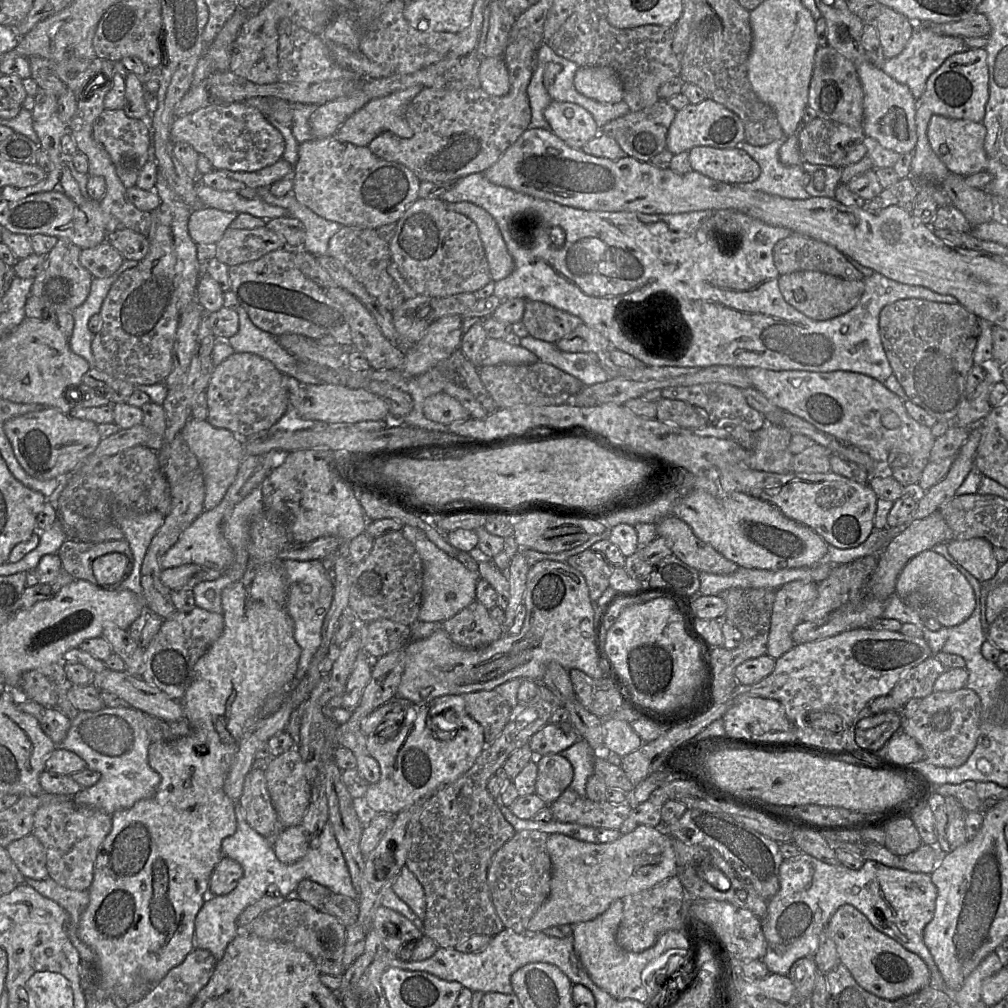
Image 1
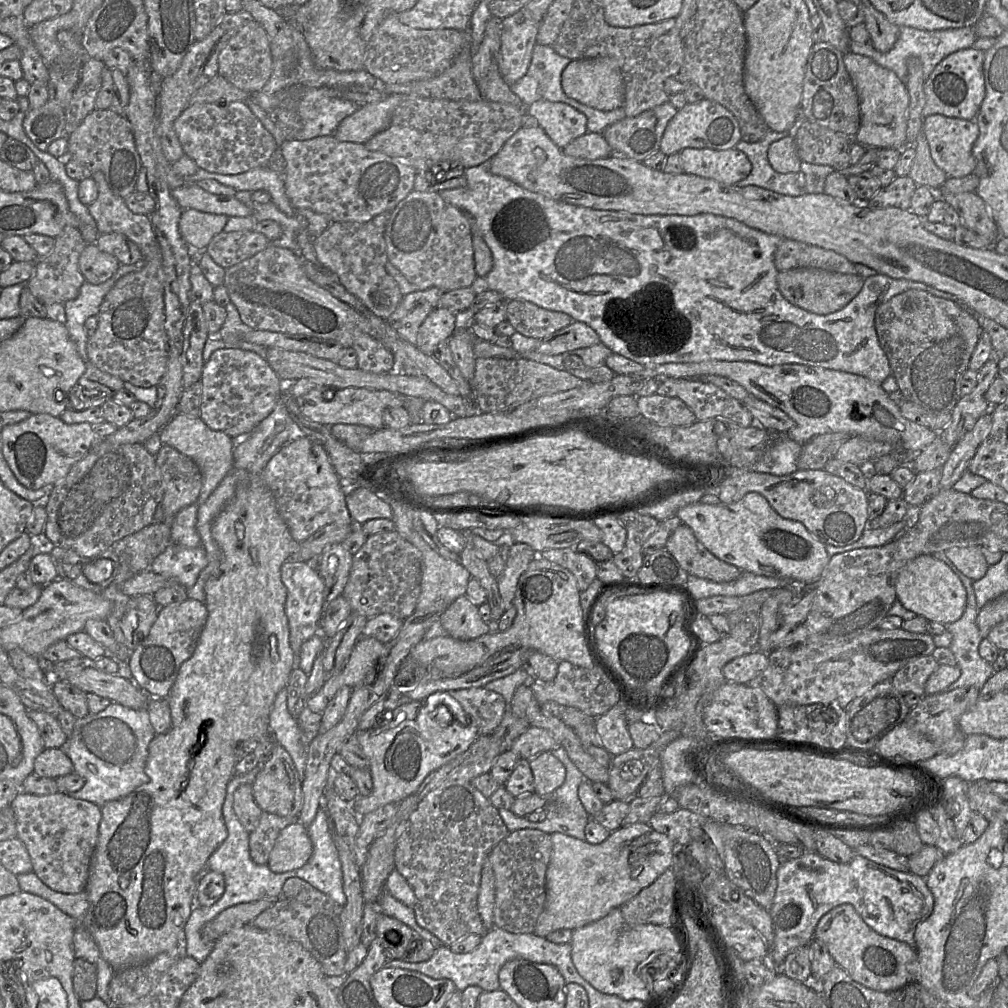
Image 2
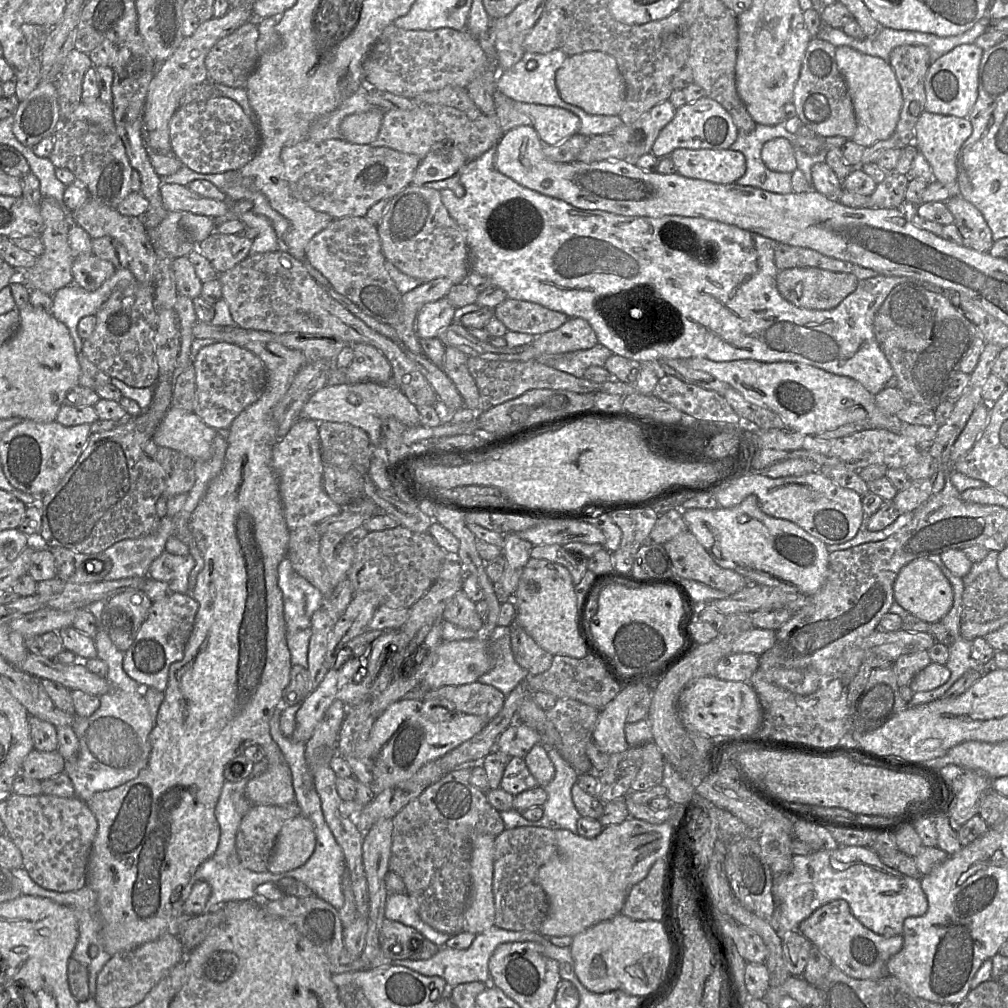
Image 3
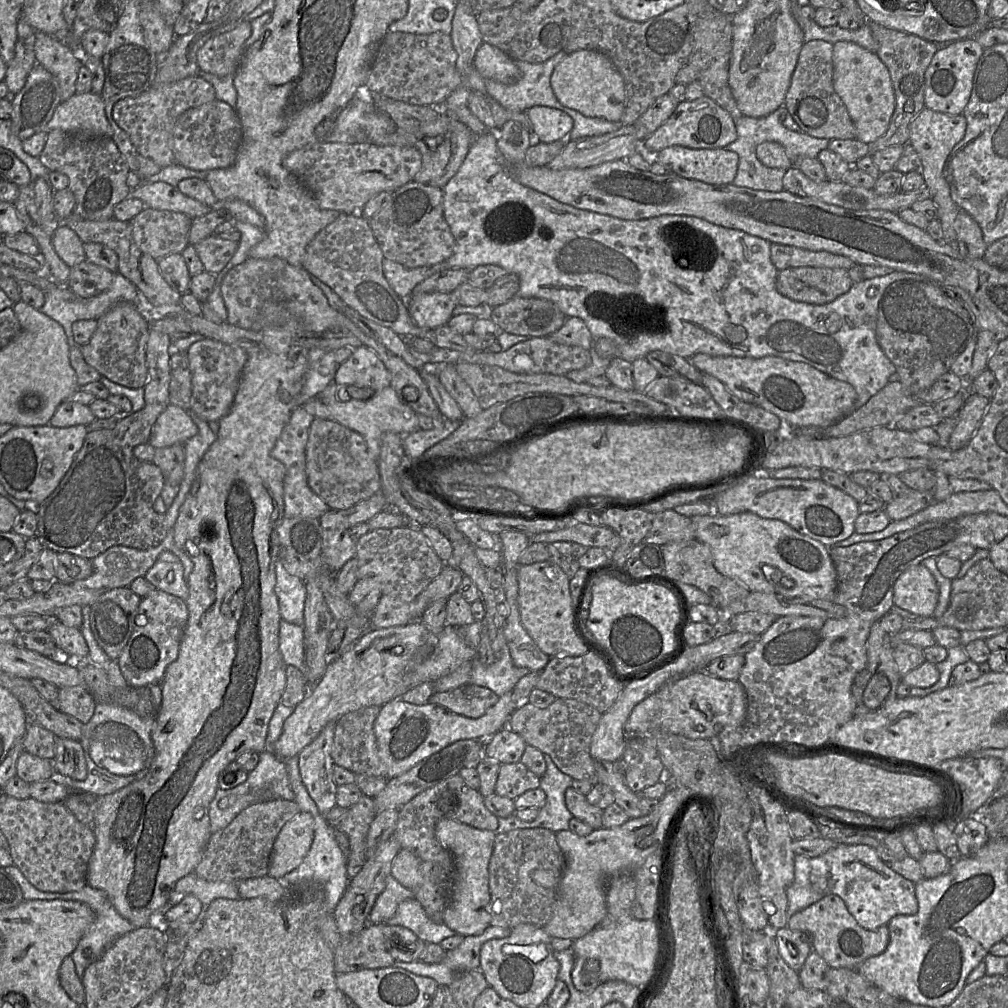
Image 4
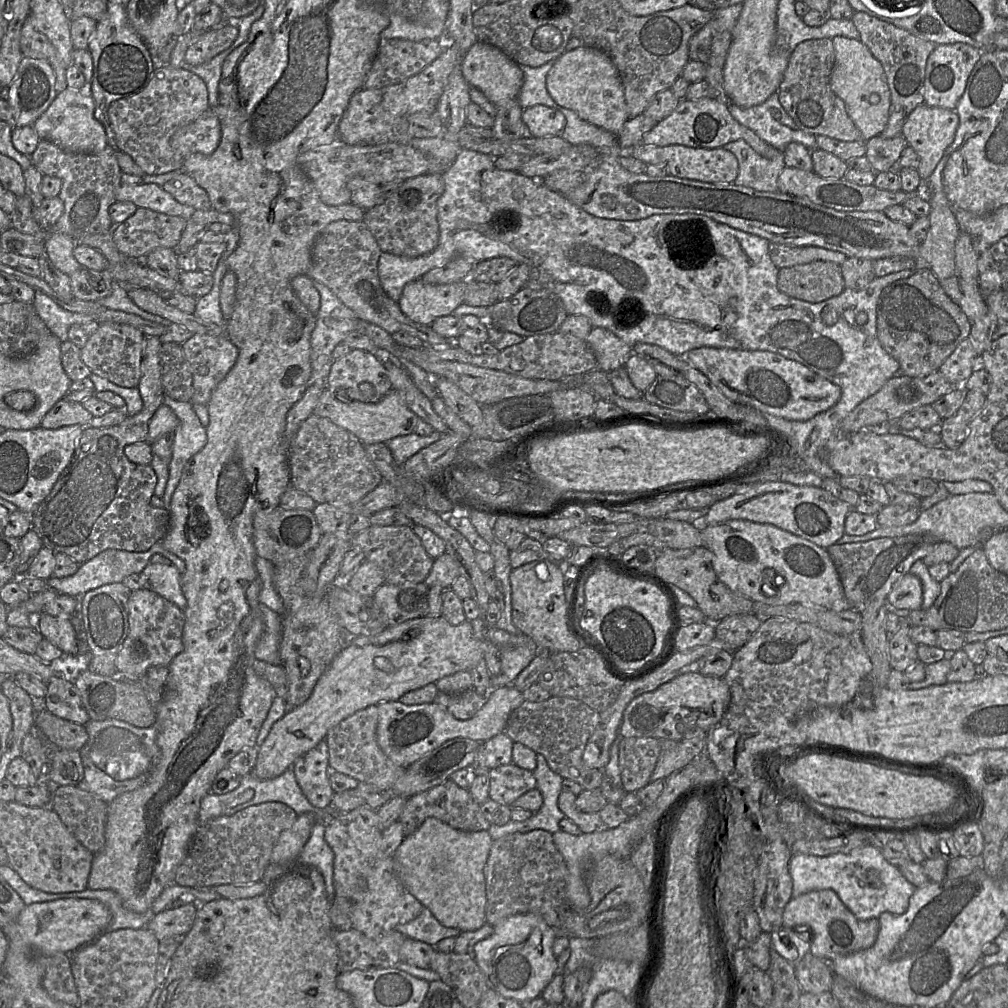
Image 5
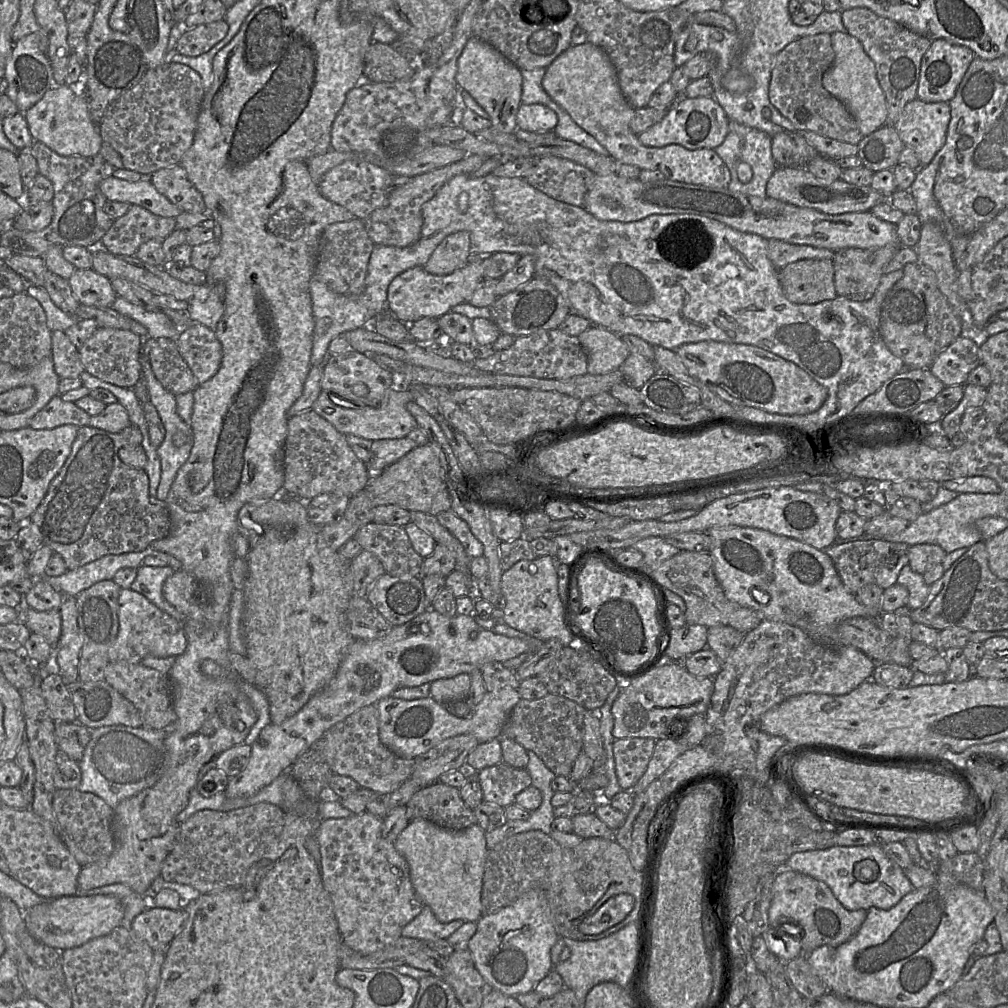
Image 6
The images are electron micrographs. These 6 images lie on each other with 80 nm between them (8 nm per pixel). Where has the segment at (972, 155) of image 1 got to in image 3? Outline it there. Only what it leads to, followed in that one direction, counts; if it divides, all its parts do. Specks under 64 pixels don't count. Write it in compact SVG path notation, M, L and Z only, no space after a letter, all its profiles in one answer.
M924 111L915 125L914 145L931 166L935 181L957 183L957 155L972 134L972 124L967 117L941 115Z

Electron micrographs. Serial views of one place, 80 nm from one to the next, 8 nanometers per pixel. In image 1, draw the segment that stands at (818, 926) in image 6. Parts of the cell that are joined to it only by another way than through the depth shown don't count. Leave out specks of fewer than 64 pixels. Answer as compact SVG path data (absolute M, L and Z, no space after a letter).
M846 904L839 907L831 916L826 928L829 937L835 942L840 963L847 967L856 982L866 991L886 1000L895 1000L930 985L930 971L926 963L918 955L878 931L854 906Z

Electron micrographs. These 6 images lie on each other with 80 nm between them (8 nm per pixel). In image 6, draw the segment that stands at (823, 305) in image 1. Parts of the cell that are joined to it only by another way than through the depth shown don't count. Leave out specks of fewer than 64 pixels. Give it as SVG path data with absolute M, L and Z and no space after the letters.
M804 259L779 270L784 295L794 304L816 304L837 297L830 259Z

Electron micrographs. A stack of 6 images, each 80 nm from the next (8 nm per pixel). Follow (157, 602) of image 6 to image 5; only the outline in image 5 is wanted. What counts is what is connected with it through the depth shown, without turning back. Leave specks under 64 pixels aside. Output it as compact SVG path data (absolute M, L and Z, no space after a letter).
M149 563L139 574L139 587L153 591L184 609L186 598L181 589L181 574L174 565Z

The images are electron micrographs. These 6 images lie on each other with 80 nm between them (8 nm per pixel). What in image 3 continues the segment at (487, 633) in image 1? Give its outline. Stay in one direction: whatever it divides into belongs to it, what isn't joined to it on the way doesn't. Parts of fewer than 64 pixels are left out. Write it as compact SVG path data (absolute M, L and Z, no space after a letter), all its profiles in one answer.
M460 590L446 605L442 620L464 629L473 630L479 635L484 622L478 616L475 604Z

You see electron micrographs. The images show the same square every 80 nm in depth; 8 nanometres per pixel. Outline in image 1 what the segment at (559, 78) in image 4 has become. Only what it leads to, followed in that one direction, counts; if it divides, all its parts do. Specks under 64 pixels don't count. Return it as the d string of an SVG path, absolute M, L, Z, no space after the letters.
M579 66L574 86L579 93L598 102L618 103L624 97L618 73L607 66Z

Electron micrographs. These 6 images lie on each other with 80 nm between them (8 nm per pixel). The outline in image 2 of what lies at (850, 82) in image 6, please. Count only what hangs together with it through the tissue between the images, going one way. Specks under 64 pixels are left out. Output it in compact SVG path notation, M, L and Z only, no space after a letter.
M847 51L844 53L843 56L844 65L854 83L854 86L856 88L858 97L859 97L859 105L860 105L860 127L858 132L855 135L855 140L857 143L865 146L866 148L895 148L902 150L903 147L908 147L911 145L904 145L905 139L906 139L906 130L907 130L907 112L909 107L909 94L908 91L904 85L904 83L899 79L899 77L891 70L884 68L880 65L878 65L876 62L874 62L871 58L867 56L863 56L860 54L853 53L851 51Z

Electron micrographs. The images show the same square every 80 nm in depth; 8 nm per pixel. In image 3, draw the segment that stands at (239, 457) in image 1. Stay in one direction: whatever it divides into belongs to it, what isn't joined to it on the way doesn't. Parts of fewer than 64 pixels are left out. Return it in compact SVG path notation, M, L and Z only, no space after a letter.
M170 407L151 439L159 447L175 449L197 461L211 457L212 443L217 434L217 430L207 426L195 413Z

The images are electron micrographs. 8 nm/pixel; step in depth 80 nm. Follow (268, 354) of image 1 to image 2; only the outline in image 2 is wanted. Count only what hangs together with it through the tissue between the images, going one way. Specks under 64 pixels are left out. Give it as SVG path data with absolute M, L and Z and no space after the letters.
M229 303L224 306L227 312L225 322L218 335L227 343L227 347L250 350L265 358L267 347L253 344L243 340L243 335L253 328L247 326L240 318L240 314L234 304Z

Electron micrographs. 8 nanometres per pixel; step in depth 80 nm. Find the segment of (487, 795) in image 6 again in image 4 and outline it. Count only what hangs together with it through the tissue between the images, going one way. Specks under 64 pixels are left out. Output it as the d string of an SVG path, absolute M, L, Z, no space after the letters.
M518 761L500 766L494 793L515 800L524 792L539 786L540 777Z

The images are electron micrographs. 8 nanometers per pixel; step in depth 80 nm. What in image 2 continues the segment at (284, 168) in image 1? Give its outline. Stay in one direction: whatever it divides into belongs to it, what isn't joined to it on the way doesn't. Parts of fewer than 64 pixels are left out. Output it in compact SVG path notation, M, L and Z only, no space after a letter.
M259 167L239 174L220 174L198 169L195 174L183 177L188 182L196 183L202 179L215 179L218 182L234 188L236 191L254 192L263 190L270 194L271 202L286 216L295 216L295 208L285 192L283 174L270 167Z

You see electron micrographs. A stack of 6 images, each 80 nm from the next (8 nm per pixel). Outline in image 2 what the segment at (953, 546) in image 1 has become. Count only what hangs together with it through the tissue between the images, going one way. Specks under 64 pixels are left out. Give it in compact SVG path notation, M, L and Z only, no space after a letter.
M951 547L945 551L945 554L960 572L975 581L981 579L989 567L981 548L984 547Z

